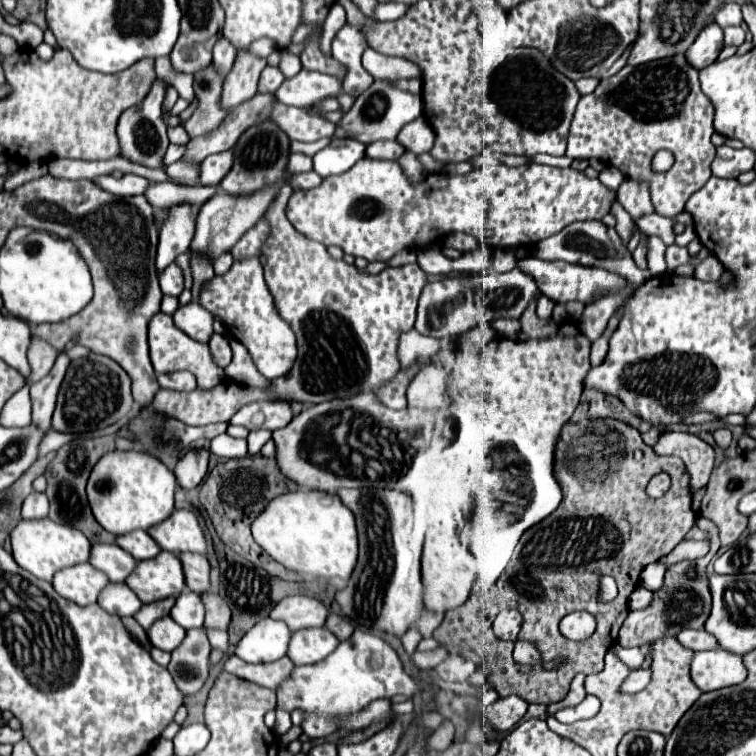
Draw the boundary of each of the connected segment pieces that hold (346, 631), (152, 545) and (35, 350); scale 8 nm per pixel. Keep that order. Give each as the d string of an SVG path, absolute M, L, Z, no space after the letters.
M331 613L331 615L327 617L325 627L327 627L335 637L339 637L339 641L345 641L345 639L353 633L353 625L351 625L345 617L335 615L335 613Z
M141 529L117 537L117 545L121 549L125 549L127 553L131 553L139 561L141 559L153 559L161 553L159 545L151 539L151 535L147 531L141 531Z
M31 339L31 347L27 353L29 365L31 365L31 375L27 379L27 385L31 387L33 383L41 381L41 377L47 377L55 359L57 359L57 351L53 351L53 347L49 347L45 341L39 339Z

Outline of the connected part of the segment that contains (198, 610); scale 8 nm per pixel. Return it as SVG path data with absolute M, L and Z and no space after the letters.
M185 591L177 597L175 607L171 609L171 619L179 623L183 629L193 629L193 627L203 627L205 619L205 605L201 597L193 591Z

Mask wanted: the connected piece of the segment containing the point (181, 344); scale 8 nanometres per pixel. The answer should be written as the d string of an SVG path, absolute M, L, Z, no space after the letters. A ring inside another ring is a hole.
M161 311L155 313L153 319L149 321L149 351L151 351L151 363L153 363L157 375L181 371L181 369L191 371L197 377L197 387L203 391L217 387L225 379L225 369L213 361L209 345L187 337L181 329L175 327L171 315L165 315Z

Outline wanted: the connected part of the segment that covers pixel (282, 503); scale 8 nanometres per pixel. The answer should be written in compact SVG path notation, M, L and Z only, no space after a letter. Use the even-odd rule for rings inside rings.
M295 491L275 497L251 525L253 539L283 567L315 577L349 579L357 565L357 527L353 513L337 495Z

